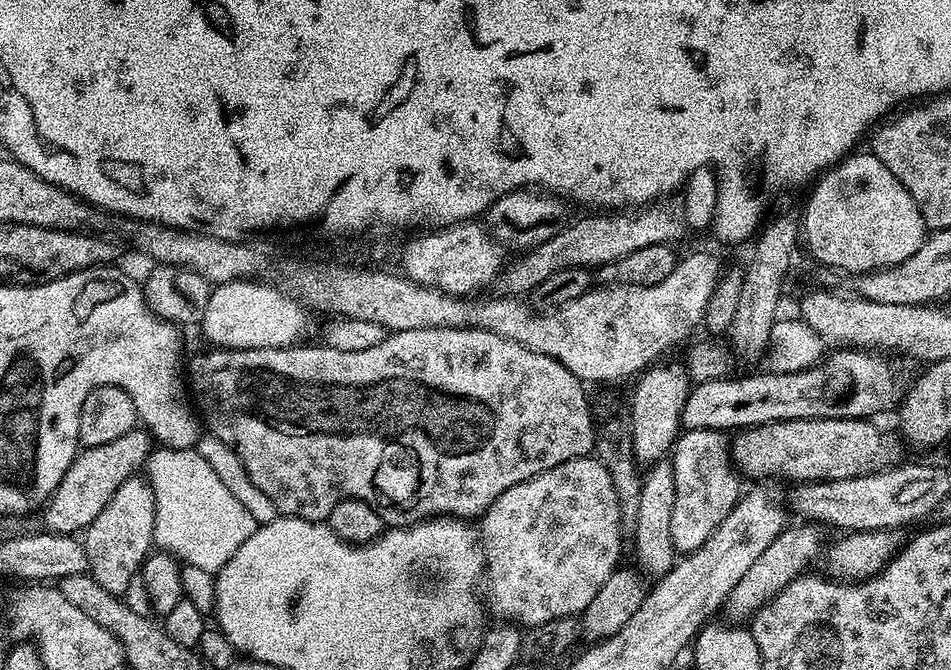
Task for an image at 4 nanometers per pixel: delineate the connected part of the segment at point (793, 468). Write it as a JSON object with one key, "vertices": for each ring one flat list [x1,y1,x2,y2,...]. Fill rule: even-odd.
{"vertices":[[826,418,825,420,775,420,773,424,762,424,758,428,745,428,743,430,737,431,736,436,730,440,730,455,731,462,734,468,741,477,746,478,746,476,753,476,753,481,764,482,767,476,781,476,784,480,792,480,791,482,819,482,821,480,849,480,855,476,865,476,871,472,878,472,882,468,889,467,891,462,897,461,899,459,898,454,900,448,896,445,897,437,891,436,888,432,883,432,882,429,876,425,868,418,861,418,859,420,839,420,839,418]]}

